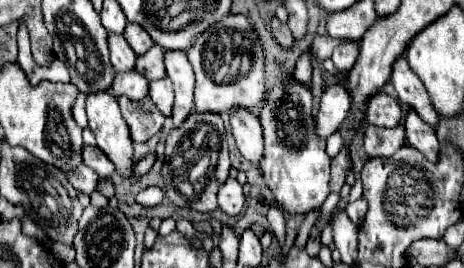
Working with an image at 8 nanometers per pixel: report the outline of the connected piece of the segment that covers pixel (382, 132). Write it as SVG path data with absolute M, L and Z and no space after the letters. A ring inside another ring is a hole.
M399 124L395 128L379 128L376 126L365 126L365 150L369 156L389 158L395 150L403 148L407 144L405 128Z

